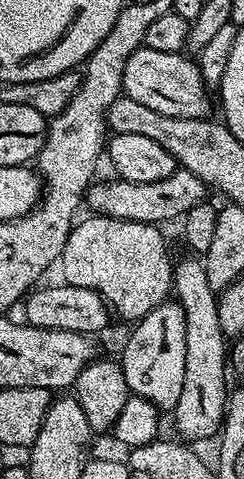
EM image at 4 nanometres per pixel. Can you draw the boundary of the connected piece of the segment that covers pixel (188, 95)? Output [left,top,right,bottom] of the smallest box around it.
[121,47,210,119]

